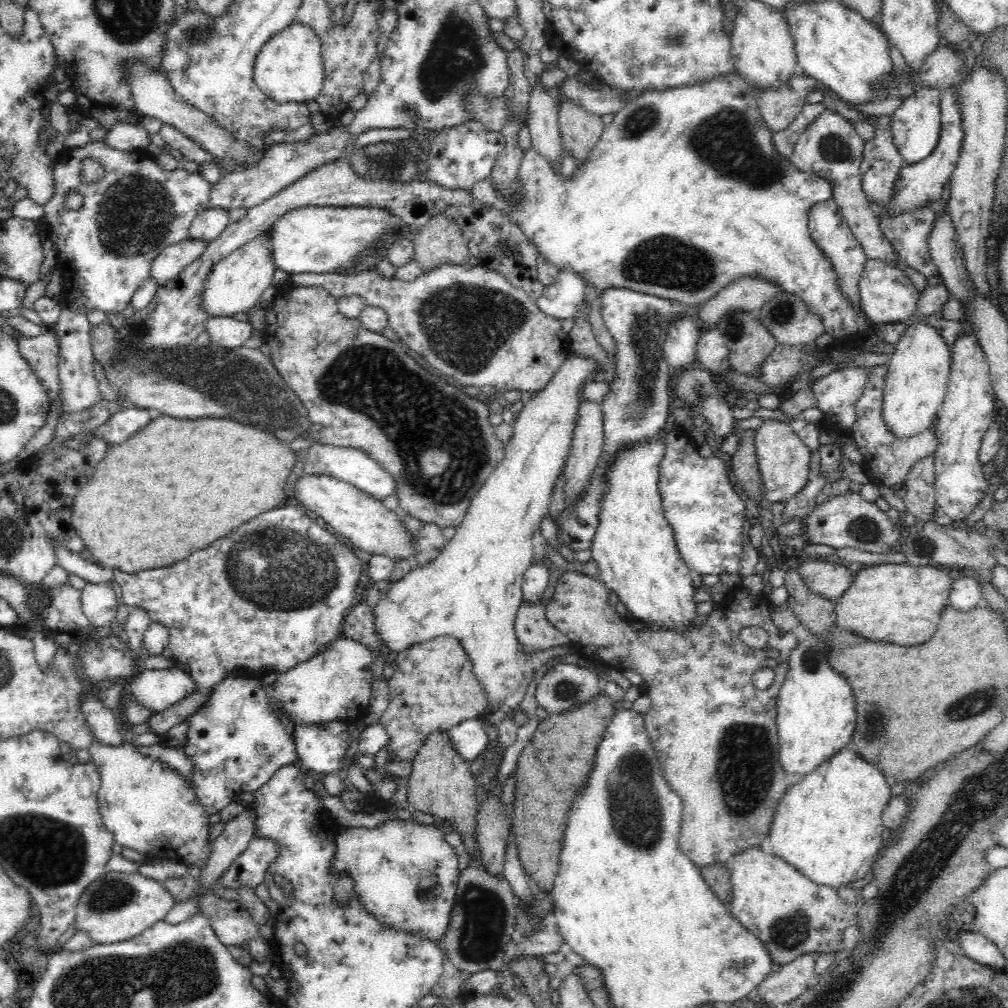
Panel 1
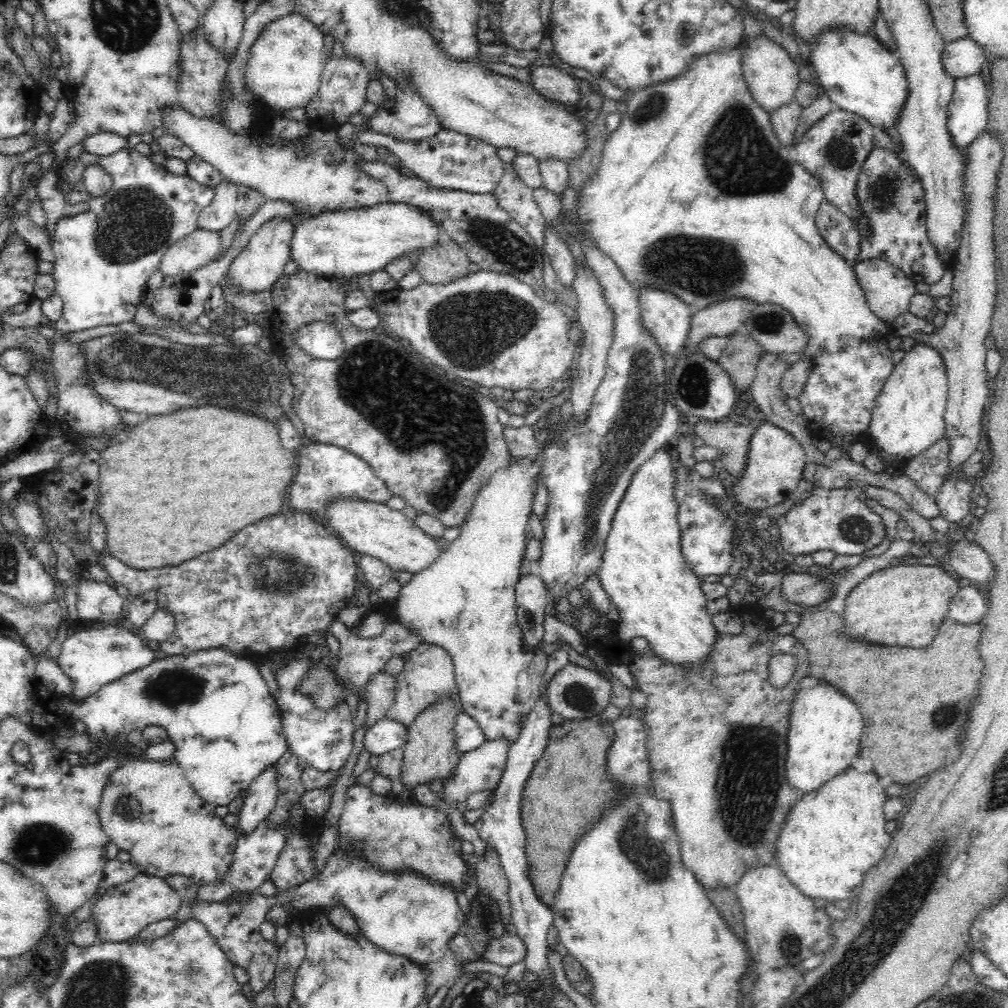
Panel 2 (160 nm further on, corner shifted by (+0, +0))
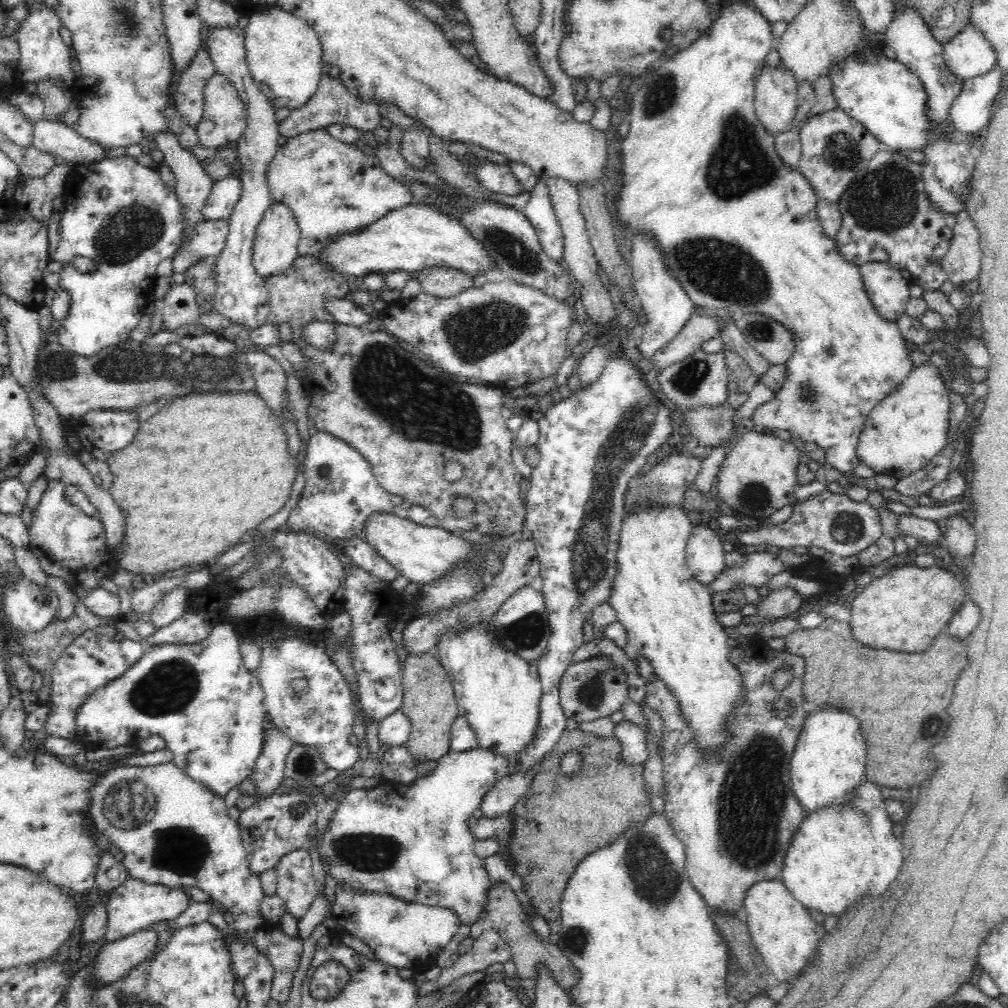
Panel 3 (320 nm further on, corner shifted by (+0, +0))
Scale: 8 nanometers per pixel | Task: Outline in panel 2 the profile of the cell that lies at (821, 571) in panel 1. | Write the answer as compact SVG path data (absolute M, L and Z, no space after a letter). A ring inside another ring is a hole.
M789 573L781 578L780 592L782 600L800 606L816 606L824 602L831 588L824 583L824 577L805 573Z

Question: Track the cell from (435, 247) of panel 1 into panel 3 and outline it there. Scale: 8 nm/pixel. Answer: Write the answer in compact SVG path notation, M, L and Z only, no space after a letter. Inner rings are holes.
M432 267L413 274L424 293L437 297L453 297L472 287L473 278L456 269Z

